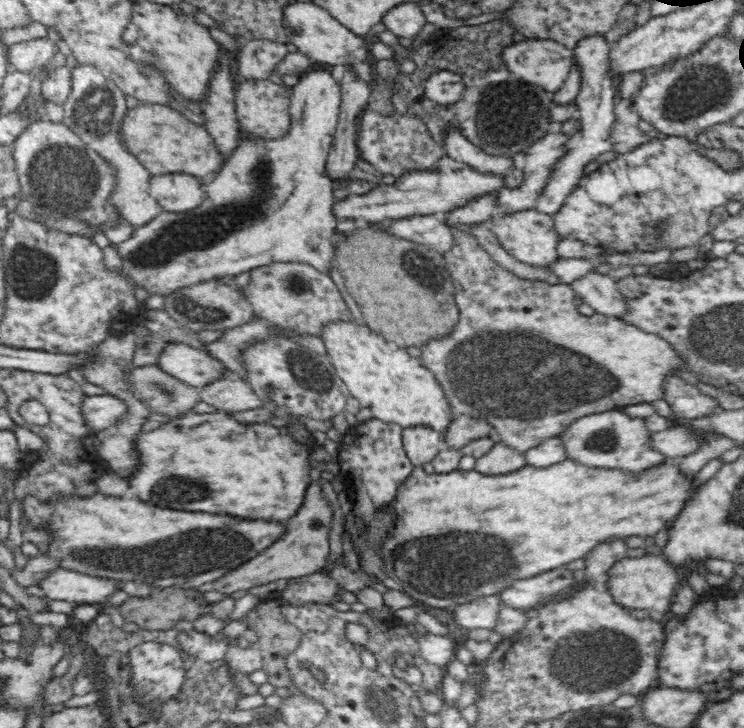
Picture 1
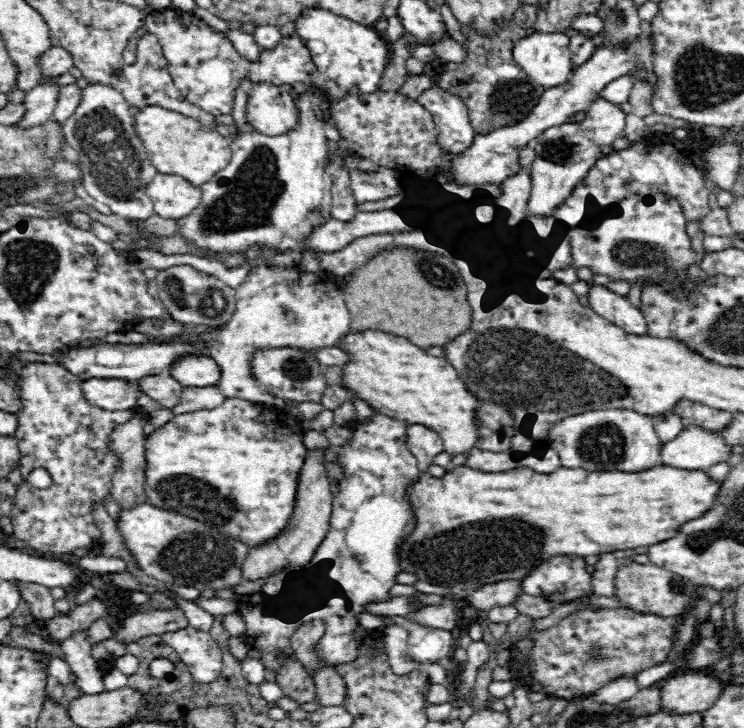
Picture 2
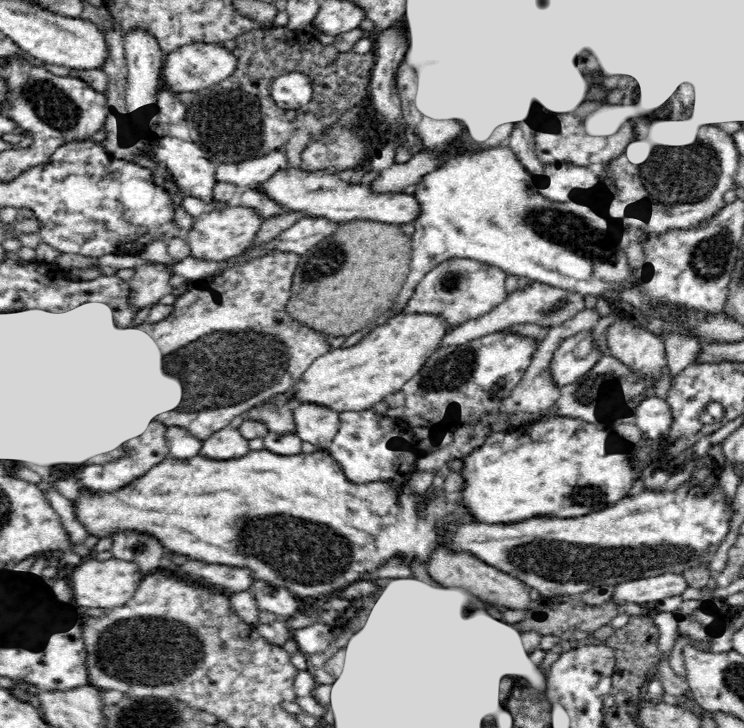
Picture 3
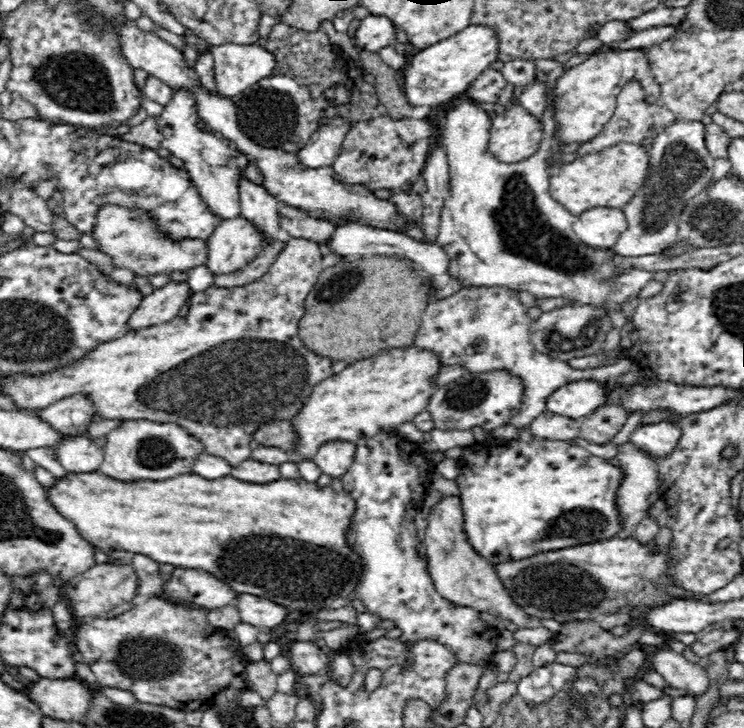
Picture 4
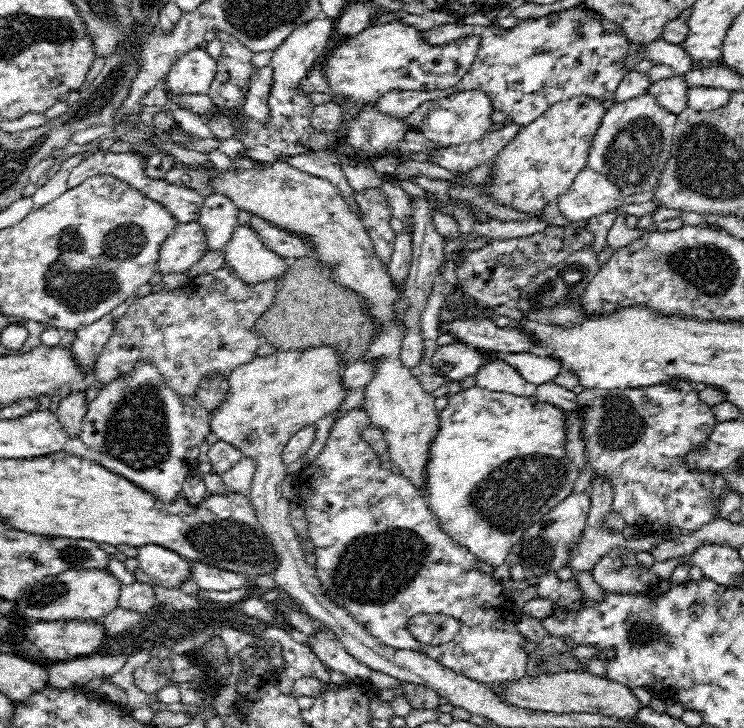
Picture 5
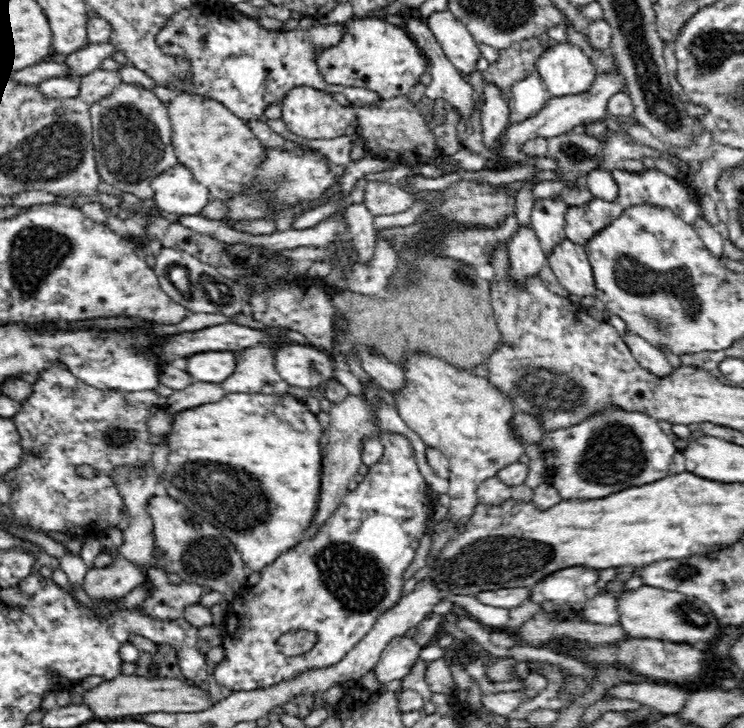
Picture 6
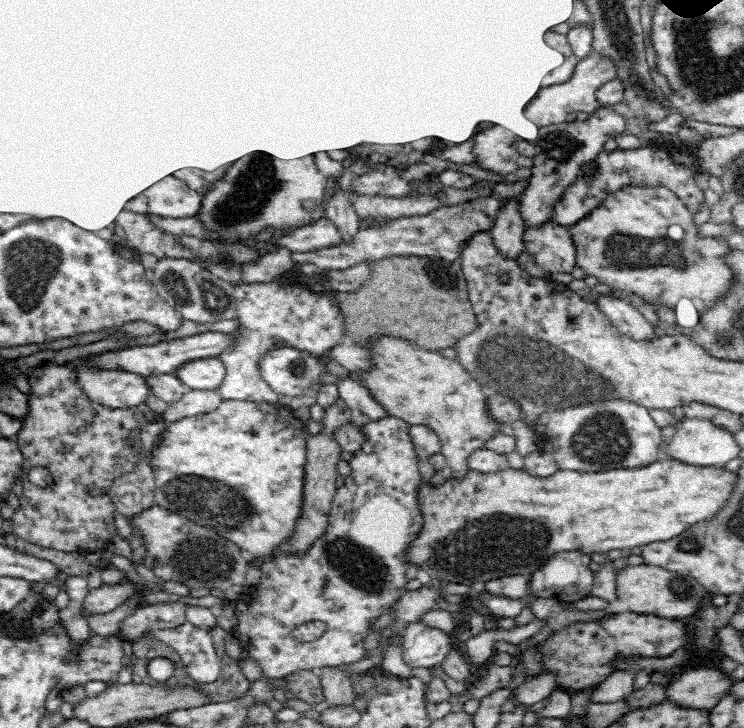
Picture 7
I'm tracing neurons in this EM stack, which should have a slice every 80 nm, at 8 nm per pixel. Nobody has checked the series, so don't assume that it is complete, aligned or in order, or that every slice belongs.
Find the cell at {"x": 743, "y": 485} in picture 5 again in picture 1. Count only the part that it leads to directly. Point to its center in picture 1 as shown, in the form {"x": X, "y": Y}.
{"x": 3, "y": 446}

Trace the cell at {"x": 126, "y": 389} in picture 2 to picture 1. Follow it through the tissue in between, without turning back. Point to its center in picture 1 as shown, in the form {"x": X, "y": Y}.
{"x": 101, "y": 412}

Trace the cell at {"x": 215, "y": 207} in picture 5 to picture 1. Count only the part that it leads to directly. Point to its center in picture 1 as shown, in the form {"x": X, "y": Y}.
{"x": 596, "y": 101}

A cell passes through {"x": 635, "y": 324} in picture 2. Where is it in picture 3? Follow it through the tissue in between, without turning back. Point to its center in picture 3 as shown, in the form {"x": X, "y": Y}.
{"x": 151, "y": 280}

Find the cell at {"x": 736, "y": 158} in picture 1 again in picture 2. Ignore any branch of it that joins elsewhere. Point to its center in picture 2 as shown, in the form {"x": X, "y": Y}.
{"x": 717, "y": 52}

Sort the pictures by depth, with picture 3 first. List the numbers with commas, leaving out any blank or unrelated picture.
3, 1, 4, 2, 7, 6, 5

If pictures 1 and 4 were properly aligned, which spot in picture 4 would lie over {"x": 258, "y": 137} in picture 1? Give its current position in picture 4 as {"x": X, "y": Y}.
{"x": 521, "y": 163}

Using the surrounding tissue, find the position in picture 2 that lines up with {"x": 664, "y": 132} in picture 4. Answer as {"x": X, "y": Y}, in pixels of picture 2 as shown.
{"x": 116, "y": 94}

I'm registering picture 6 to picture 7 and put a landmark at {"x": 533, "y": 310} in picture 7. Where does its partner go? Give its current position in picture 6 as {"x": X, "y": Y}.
{"x": 551, "y": 328}

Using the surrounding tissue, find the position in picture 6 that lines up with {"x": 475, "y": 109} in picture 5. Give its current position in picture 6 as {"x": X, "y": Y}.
{"x": 301, "y": 106}

